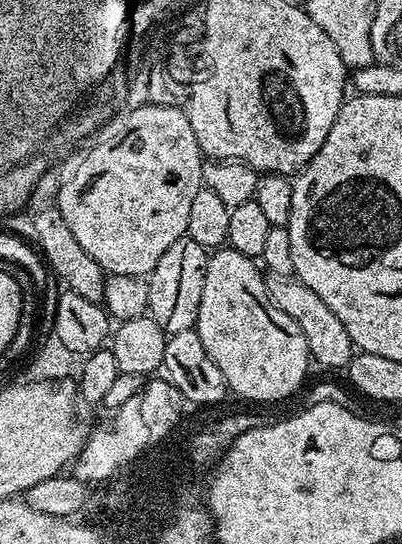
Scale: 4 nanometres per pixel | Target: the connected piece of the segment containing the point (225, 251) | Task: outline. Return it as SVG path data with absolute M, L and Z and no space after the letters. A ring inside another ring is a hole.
M227 245L208 256L206 281L195 331L210 353L210 361L222 369L229 392L256 403L272 403L292 395L308 375L310 356L302 329L274 305L261 268L251 258Z

